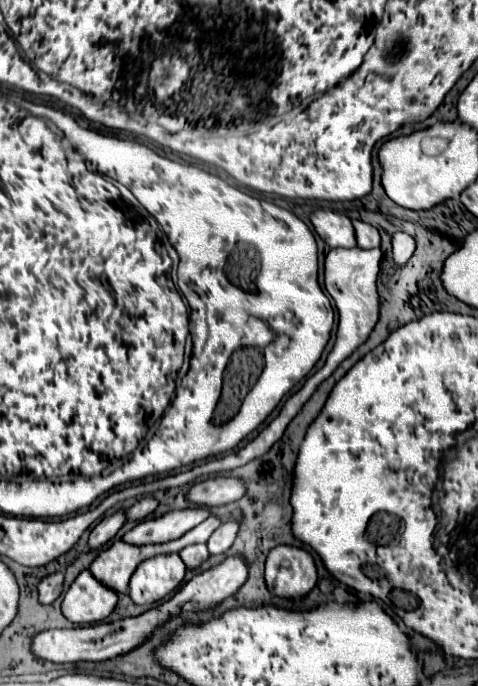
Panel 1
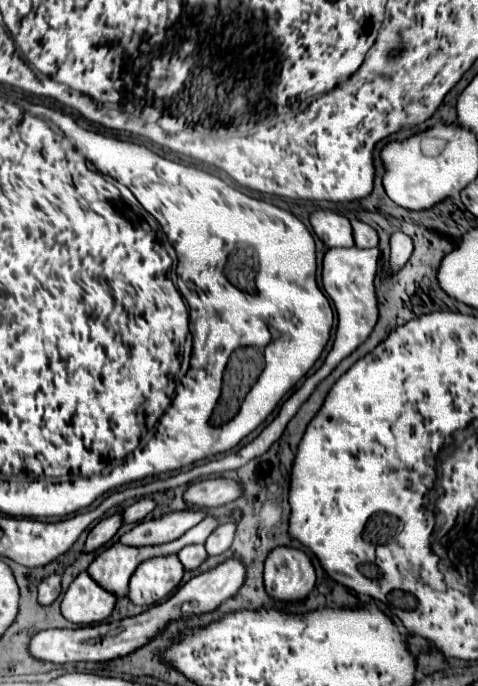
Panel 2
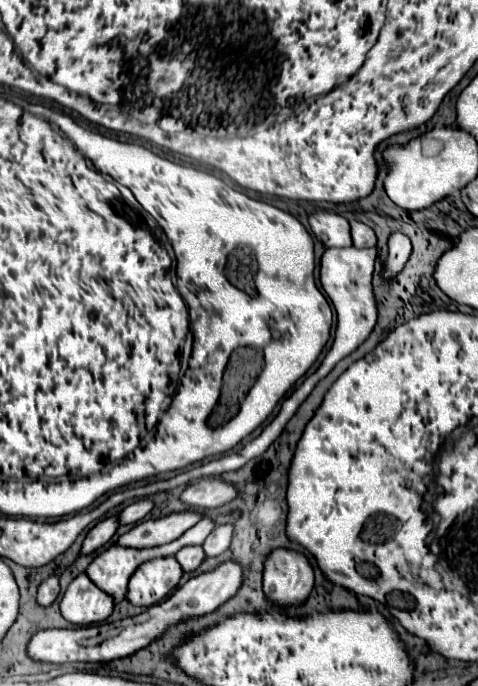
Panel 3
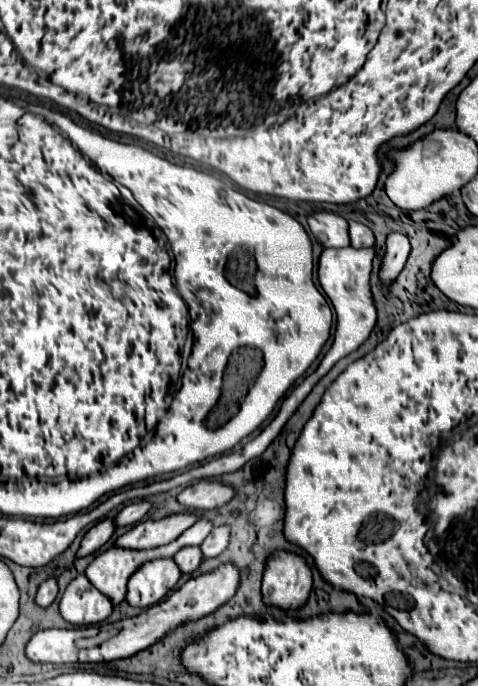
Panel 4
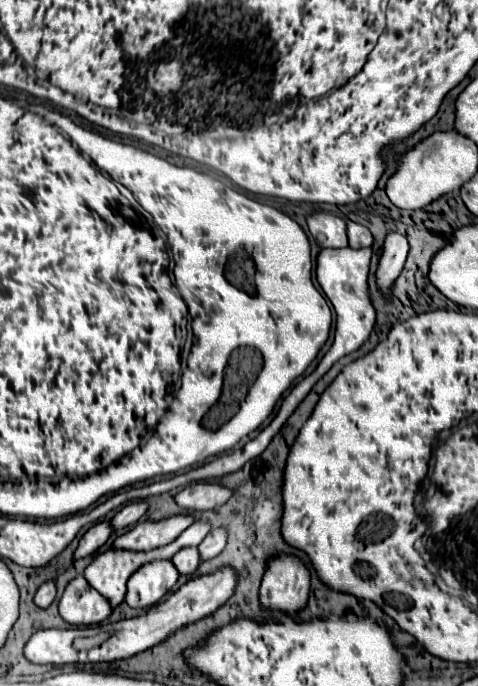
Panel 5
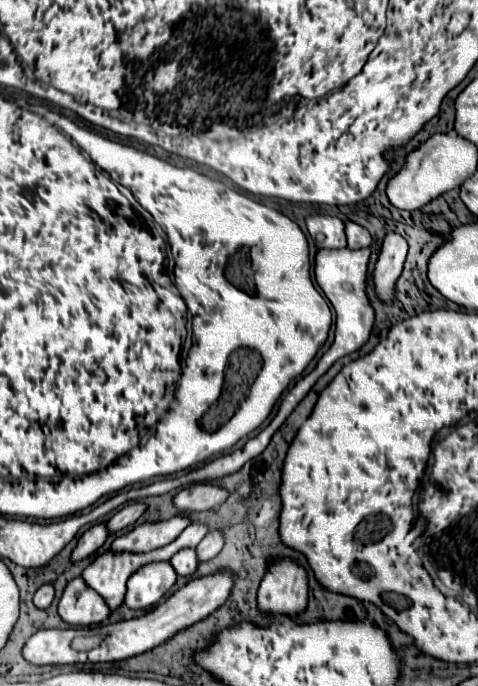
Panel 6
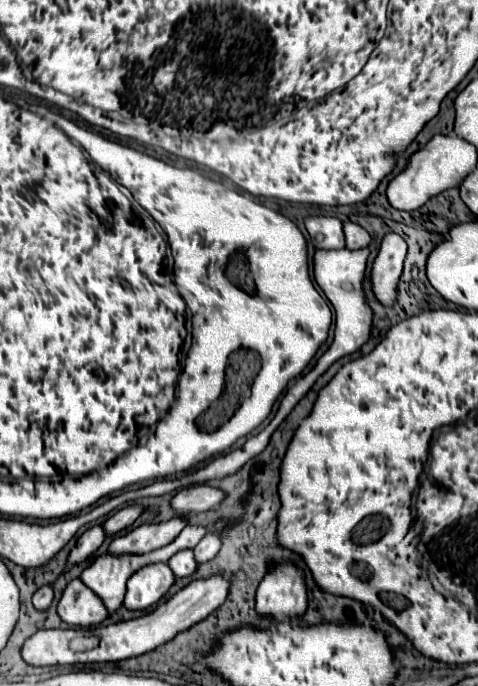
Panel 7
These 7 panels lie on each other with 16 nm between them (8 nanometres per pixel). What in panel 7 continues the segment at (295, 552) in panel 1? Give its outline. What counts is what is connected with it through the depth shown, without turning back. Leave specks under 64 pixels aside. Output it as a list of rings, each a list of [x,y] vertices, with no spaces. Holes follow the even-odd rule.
[[[284,564],[264,576],[256,590],[256,614],[278,622],[296,622],[306,612],[306,586],[302,572]]]

